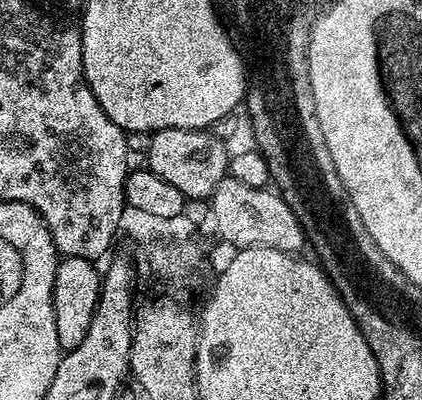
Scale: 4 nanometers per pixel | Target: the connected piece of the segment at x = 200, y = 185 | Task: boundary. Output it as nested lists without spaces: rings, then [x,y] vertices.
[[[201,129],[157,130],[151,139],[151,146],[144,154],[145,164],[153,173],[160,175],[160,179],[172,183],[172,187],[177,187],[187,199],[208,199],[228,175],[231,158],[226,152],[223,138],[209,137],[208,134],[209,132]]]

